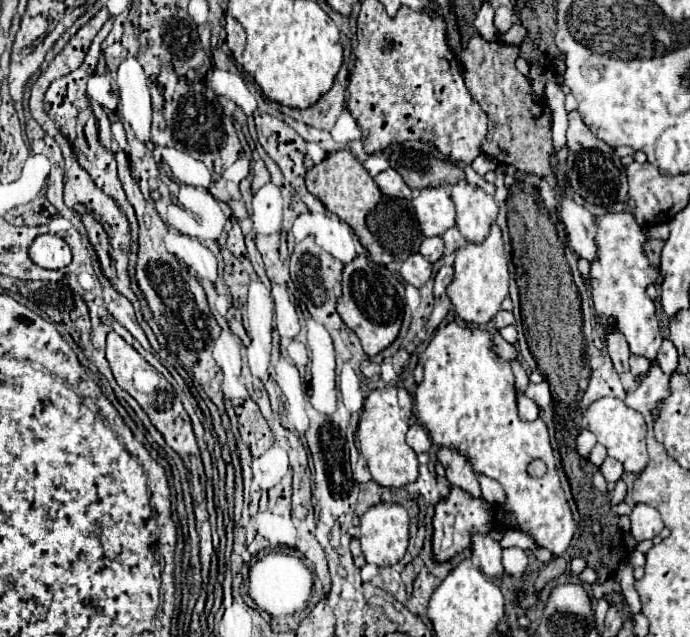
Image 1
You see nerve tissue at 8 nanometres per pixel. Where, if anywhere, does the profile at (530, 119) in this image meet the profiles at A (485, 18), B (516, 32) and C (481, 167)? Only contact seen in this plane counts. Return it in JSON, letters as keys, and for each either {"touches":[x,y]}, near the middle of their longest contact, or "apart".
{"A":{"touches":[486,40]},"B":{"touches":[508,45]},"C":{"touches":[490,156]}}

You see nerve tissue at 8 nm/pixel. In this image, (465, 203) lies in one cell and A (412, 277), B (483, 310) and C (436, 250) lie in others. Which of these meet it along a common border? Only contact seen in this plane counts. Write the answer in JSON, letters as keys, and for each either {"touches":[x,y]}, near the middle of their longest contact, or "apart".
{"A":"apart","B":{"touches":[485,239]},"C":"apart"}

